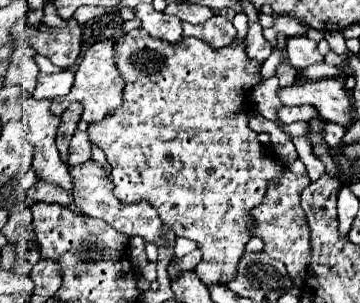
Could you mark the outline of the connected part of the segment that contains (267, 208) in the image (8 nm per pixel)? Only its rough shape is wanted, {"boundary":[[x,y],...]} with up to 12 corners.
{"boundary":[[286,170],[252,210],[264,252],[298,286],[310,262],[306,176]]}

